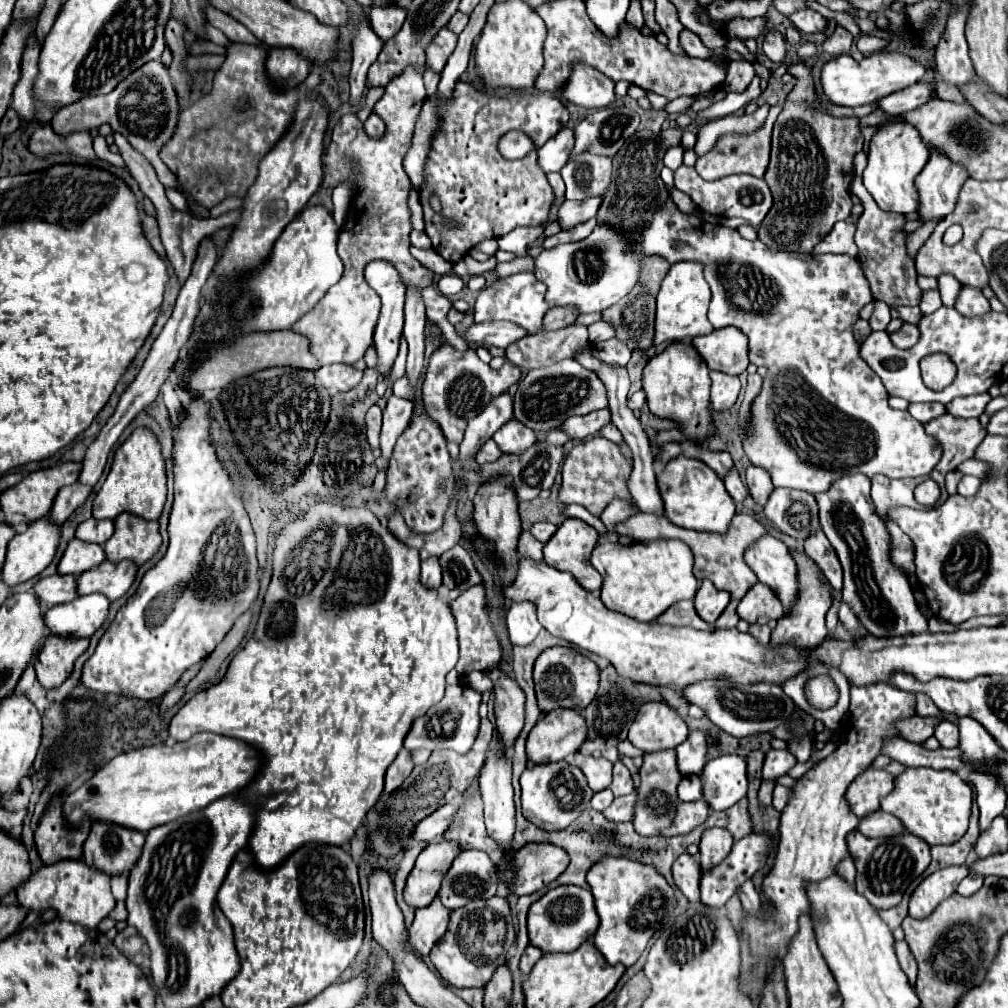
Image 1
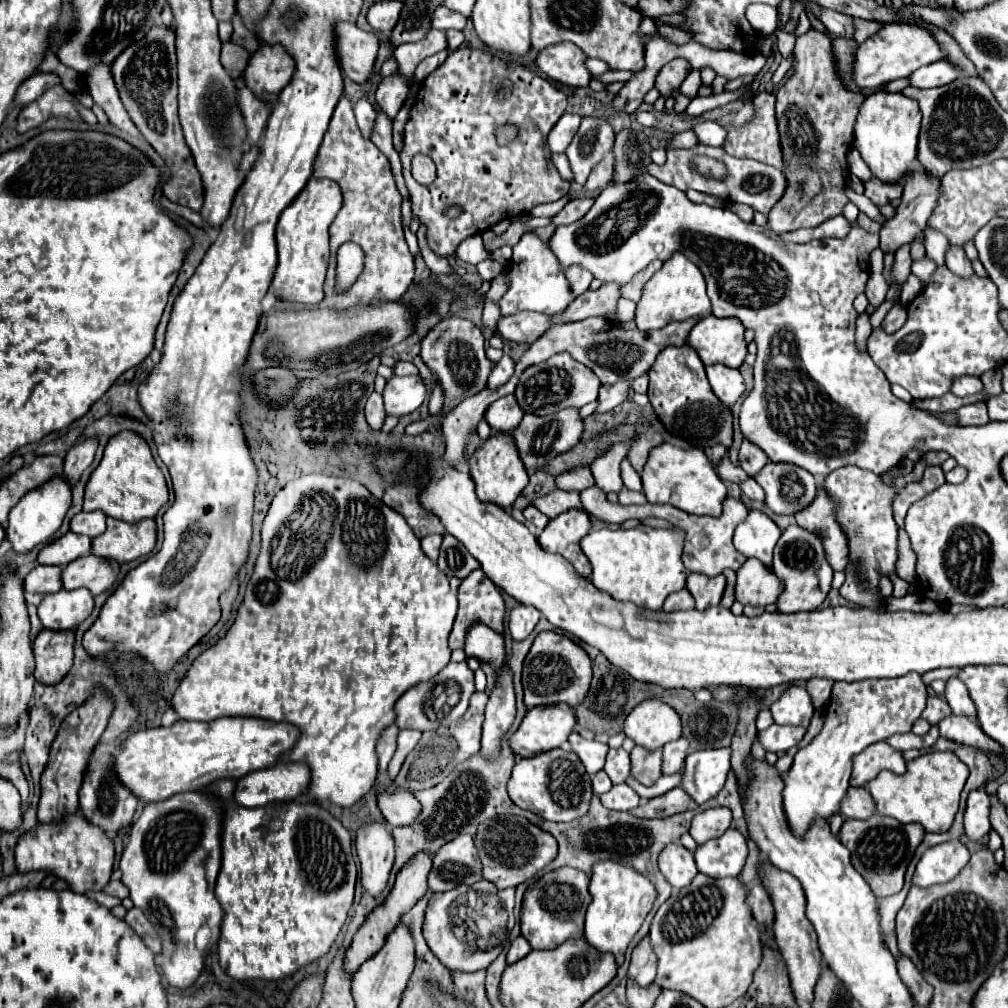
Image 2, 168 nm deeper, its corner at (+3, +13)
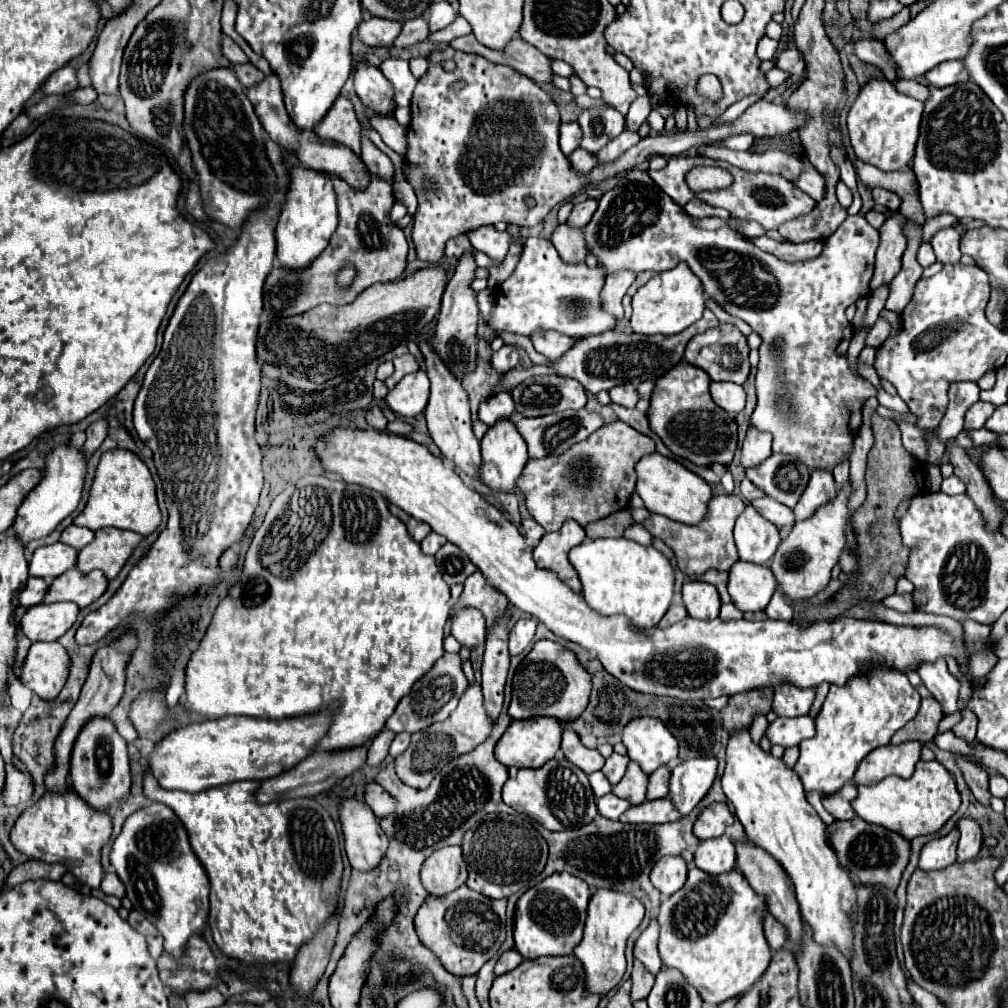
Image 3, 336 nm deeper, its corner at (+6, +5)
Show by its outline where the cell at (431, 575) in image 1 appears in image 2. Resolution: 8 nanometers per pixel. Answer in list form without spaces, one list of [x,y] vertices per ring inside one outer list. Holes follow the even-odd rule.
[[[428,535],[428,537],[422,539],[422,549],[424,549],[424,553],[426,553],[432,561],[438,559],[440,543],[442,543],[442,535]]]

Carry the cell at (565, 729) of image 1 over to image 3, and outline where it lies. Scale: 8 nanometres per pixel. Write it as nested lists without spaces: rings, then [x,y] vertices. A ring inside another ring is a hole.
[[[531,717],[523,721],[513,721],[505,731],[505,735],[499,739],[495,747],[495,757],[507,767],[517,767],[517,769],[543,767],[559,751],[561,735],[563,735],[561,721],[557,723],[557,719],[551,719],[551,717]]]

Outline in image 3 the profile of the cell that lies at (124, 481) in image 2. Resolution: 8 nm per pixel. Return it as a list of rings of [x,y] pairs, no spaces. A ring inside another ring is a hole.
[[[111,449],[101,455],[95,479],[89,491],[83,515],[77,515],[75,525],[89,527],[93,531],[103,527],[129,529],[139,535],[149,535],[161,525],[161,511],[155,497],[155,481],[147,465],[127,449]]]

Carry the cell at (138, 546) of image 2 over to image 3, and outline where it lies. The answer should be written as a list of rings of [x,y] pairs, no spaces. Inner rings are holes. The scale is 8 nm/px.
[[[99,529],[95,531],[93,543],[85,545],[79,551],[77,569],[83,573],[101,569],[107,579],[113,579],[141,541],[143,537],[133,531]]]

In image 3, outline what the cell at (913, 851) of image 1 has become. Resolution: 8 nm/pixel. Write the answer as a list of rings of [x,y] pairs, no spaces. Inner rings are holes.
[[[855,817],[851,821],[835,821],[833,825],[827,827],[827,831],[829,831],[829,843],[833,843],[833,849],[837,851],[841,865],[861,885],[883,885],[891,891],[897,891],[901,873],[905,871],[911,853],[911,843],[905,837],[881,825],[871,825],[861,817]]]

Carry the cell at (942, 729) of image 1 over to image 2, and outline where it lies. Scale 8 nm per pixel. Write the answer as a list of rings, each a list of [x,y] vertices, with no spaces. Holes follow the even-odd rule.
[[[952,715],[942,719],[938,725],[940,725],[940,735],[944,739],[952,739],[954,743],[974,747],[978,751],[988,751],[988,755],[996,755],[996,751],[1002,751],[1000,743],[996,743],[994,739],[988,739],[982,727],[972,719]]]

